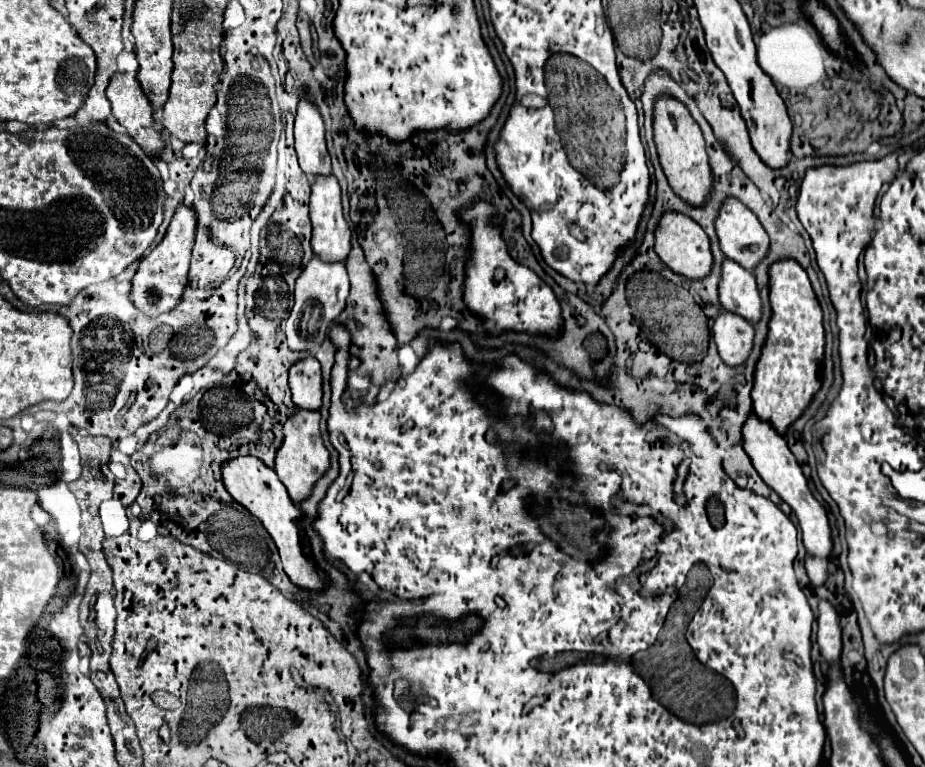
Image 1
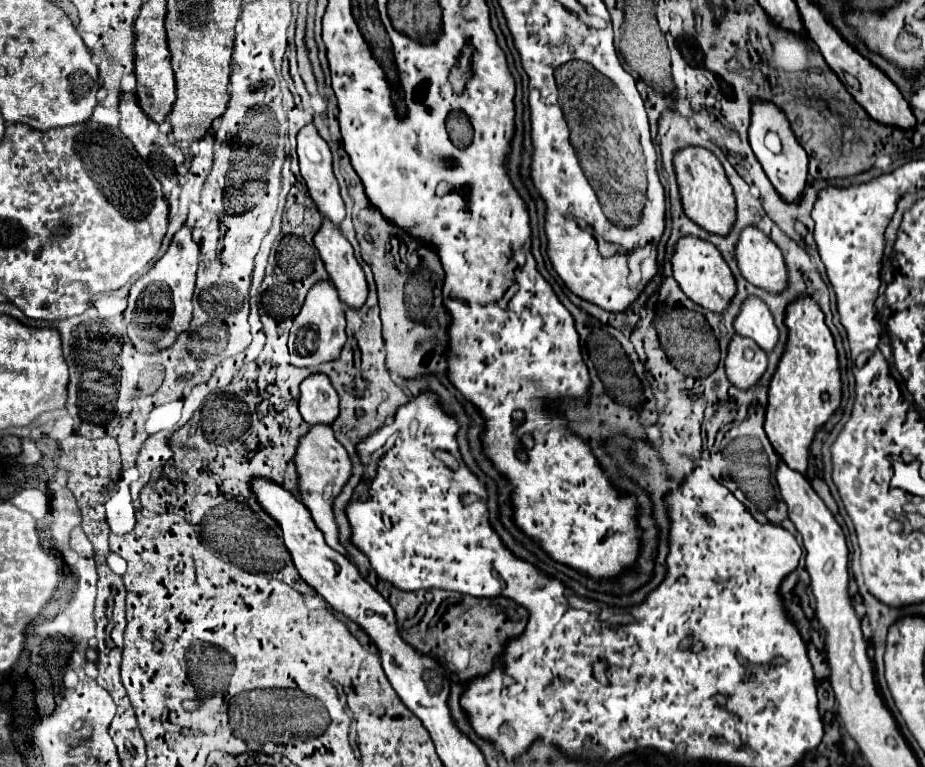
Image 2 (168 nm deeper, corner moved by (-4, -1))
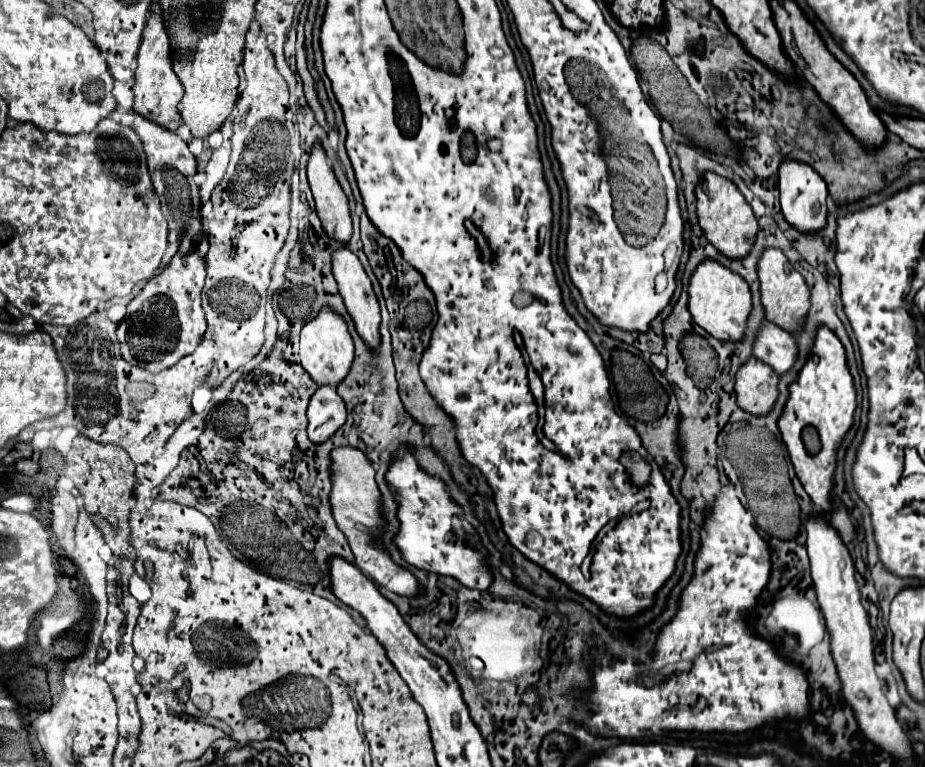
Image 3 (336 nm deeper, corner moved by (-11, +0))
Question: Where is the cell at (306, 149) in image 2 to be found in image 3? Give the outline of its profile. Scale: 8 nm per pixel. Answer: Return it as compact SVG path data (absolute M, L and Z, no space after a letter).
M317 141L309 155L307 179L311 193L317 203L317 215L323 223L325 233L331 239L347 243L351 239L351 211L347 195L343 193L321 141Z

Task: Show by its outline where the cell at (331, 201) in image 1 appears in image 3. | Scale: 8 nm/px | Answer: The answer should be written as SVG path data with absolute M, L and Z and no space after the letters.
M341 247L337 251L333 251L331 255L331 261L333 261L333 275L337 279L337 285L339 285L339 293L345 301L345 307L349 311L349 315L353 317L355 321L355 327L359 331L359 335L363 337L363 341L375 349L379 345L379 323L381 323L381 315L379 315L379 303L377 303L377 297L373 293L373 287L371 287L371 279L367 277L361 261L357 259L357 255L353 251L349 251L347 247Z

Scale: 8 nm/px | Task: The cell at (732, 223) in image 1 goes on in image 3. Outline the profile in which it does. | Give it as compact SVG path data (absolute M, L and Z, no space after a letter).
M765 249L759 263L757 263L757 275L761 283L761 301L765 307L765 317L779 327L787 329L789 333L795 333L803 327L805 315L809 311L809 287L801 273L797 273L789 259L779 249Z

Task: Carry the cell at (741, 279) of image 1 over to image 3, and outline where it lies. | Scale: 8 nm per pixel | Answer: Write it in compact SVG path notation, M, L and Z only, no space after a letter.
M763 319L753 343L753 355L763 363L771 365L781 375L795 361L797 355L795 337L789 331L783 331L783 327Z

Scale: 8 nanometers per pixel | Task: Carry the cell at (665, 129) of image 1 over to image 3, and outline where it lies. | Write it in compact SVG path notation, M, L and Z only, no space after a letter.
M705 173L695 187L695 197L697 197L697 219L707 241L713 243L723 255L731 259L745 257L755 241L757 219L749 203L743 199L743 193L729 179L719 177L715 173Z

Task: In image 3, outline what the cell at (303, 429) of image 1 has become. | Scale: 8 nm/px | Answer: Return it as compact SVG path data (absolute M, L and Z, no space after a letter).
M335 447L331 451L331 485L333 485L329 495L331 513L339 531L343 531L355 555L355 565L375 583L381 583L385 589L393 593L407 595L407 597L417 595L419 589L415 589L417 587L415 577L407 569L401 569L399 565L395 565L379 543L383 519L379 517L381 503L379 503L379 489L375 483L375 469L371 461L359 449Z

